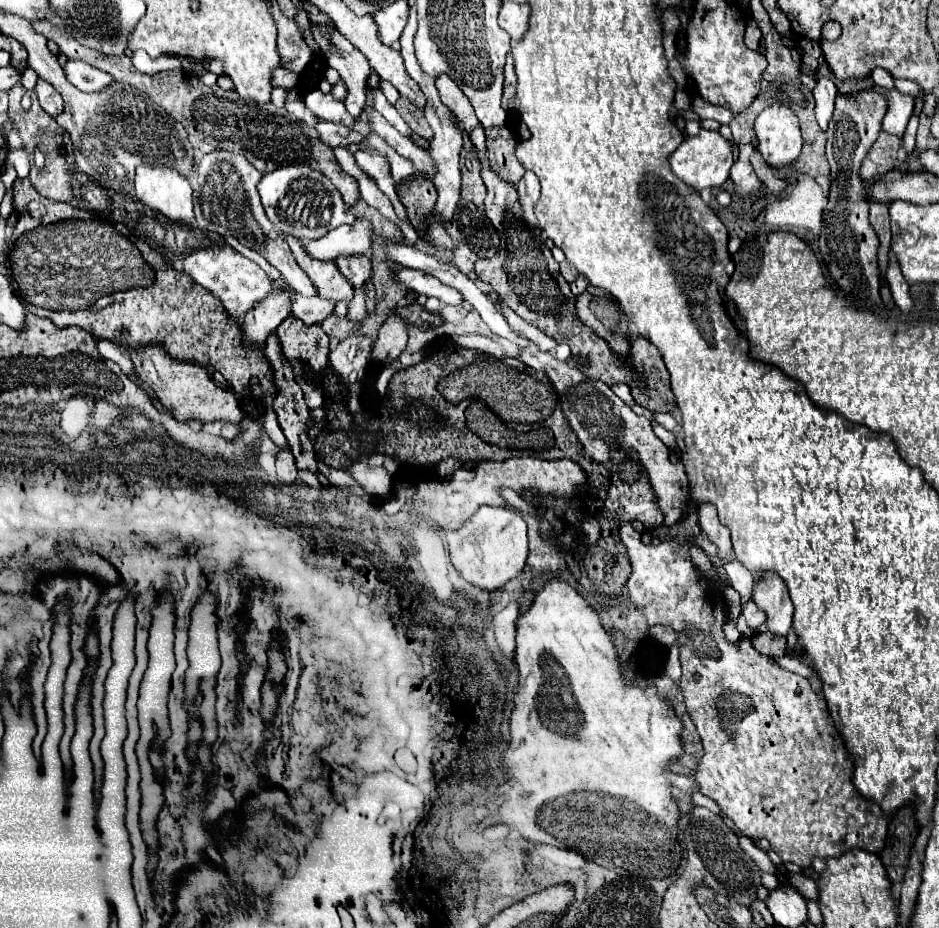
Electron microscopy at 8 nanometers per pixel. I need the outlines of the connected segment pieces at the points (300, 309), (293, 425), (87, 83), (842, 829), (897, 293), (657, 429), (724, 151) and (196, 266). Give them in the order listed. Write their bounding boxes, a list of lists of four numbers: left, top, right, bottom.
[[290,293,334,325],[264,333,318,475],[64,59,114,93],[619,523,888,867],[888,259,914,315],[652,423,678,451],[670,129,734,191],[184,245,276,323]]

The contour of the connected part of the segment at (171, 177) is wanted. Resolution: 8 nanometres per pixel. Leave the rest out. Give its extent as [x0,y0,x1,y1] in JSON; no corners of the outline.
[136,165,194,223]

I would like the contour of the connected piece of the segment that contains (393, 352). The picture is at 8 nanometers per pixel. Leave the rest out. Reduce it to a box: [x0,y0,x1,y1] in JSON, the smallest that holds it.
[372,313,408,367]

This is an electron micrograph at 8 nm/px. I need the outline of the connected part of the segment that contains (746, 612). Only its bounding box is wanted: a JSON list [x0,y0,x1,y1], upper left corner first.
[742,601,764,629]

